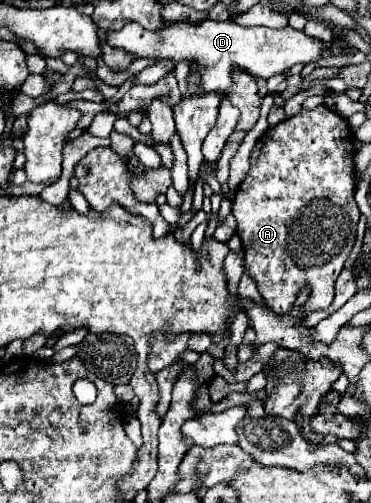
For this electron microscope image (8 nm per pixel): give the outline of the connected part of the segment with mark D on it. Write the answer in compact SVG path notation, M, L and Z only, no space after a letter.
M209 21L205 23L165 23L161 31L147 31L139 23L127 23L121 31L107 31L105 43L115 49L127 51L135 59L171 61L175 67L181 61L187 61L189 67L199 73L199 87L203 91L221 91L225 93L231 87L235 71L247 71L255 75L257 81L265 81L273 75L287 73L293 65L307 65L323 57L323 51L331 55L347 55L347 49L337 45L325 45L319 39L307 37L303 31L293 27L267 29L267 27L245 27L235 21Z

